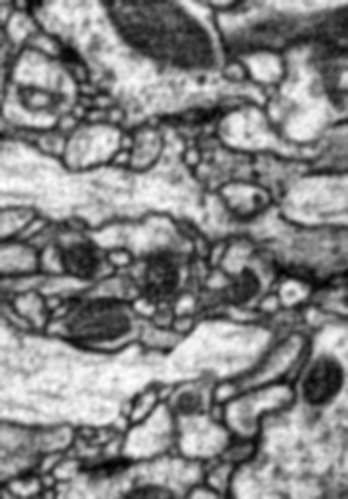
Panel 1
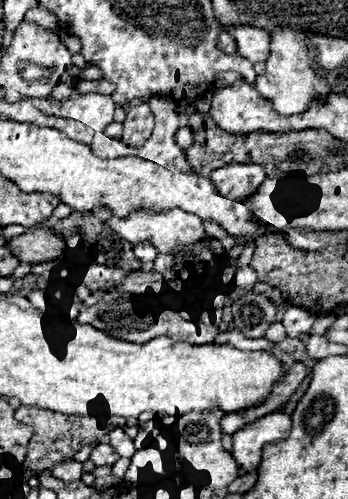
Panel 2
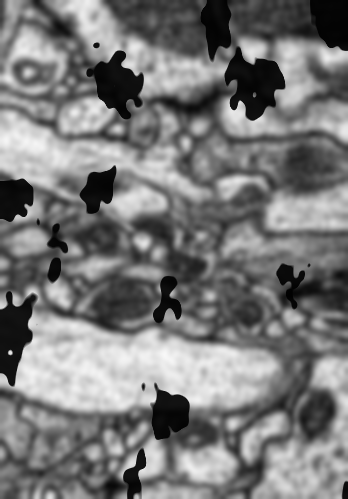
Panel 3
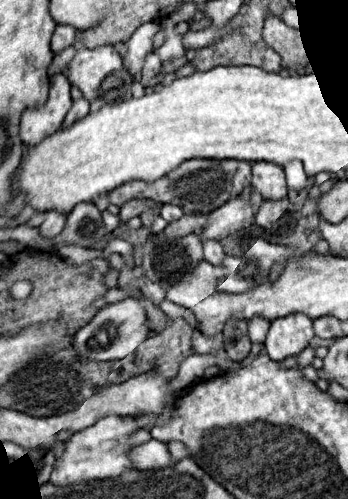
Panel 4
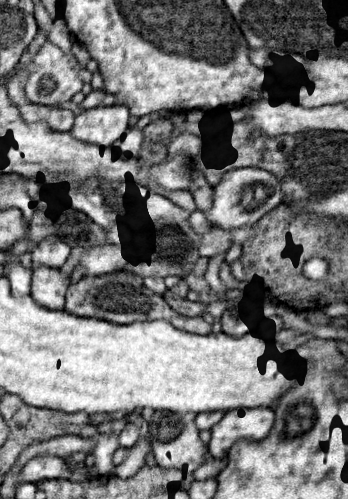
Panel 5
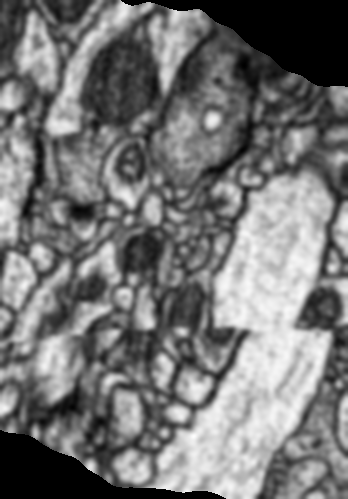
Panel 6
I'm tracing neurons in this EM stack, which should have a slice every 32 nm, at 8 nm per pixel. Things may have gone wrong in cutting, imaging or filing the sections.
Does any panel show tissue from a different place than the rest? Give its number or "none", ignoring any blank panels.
none

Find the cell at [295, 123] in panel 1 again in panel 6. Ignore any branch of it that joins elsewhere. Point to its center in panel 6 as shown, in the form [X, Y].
[37, 58]

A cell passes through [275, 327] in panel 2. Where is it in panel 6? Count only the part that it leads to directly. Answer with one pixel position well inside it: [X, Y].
[250, 176]

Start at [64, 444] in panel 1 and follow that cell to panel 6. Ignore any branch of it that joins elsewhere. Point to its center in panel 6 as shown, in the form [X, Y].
[315, 438]

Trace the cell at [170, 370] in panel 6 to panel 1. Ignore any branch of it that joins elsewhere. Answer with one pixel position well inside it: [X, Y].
[52, 258]

